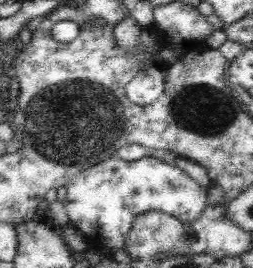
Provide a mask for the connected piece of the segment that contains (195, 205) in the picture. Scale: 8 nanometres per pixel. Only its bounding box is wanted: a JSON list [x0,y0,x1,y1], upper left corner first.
[63,155,208,249]

